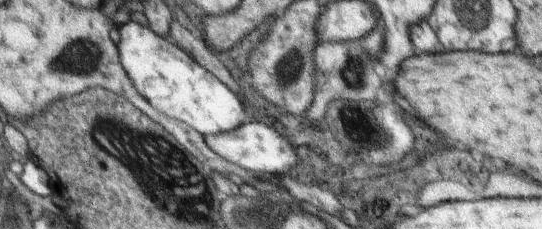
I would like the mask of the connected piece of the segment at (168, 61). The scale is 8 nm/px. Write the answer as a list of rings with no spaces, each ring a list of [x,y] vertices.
[[[129,22],[119,28],[120,61],[141,97],[159,113],[182,121],[203,137],[238,129],[246,119],[240,99],[214,75],[203,69],[170,38],[160,37],[149,27]]]

